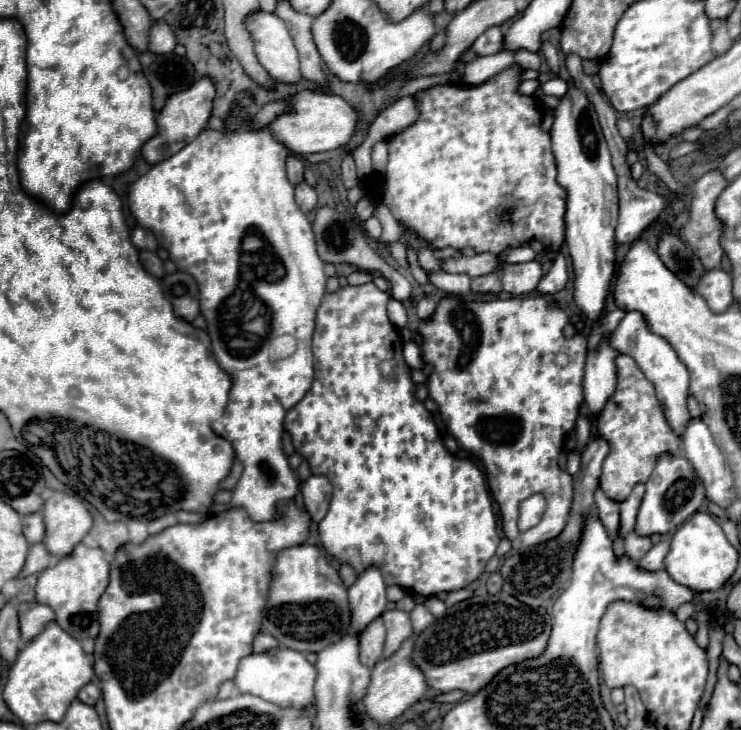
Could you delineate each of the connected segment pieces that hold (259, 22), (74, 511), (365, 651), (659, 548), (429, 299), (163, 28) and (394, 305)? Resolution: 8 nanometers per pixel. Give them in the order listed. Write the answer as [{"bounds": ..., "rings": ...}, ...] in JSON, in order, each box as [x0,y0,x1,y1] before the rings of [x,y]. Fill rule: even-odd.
[{"bounds":[247,11,299,85],"rings":[[[259,11],[247,19],[247,29],[253,33],[257,59],[269,75],[287,85],[299,83],[299,59],[285,23],[273,13]]]},{"bounds":[41,491,93,557],"rings":[[[53,491],[41,513],[47,527],[43,543],[55,557],[69,555],[93,525],[93,517],[77,493]]]},{"bounds":[359,617,385,667],"rings":[[[377,617],[359,633],[359,649],[363,665],[373,667],[383,655],[383,645],[385,645],[385,625],[383,619]]]},{"bounds":[637,539,667,571],"rings":[[[661,539],[655,547],[651,547],[649,553],[643,559],[639,559],[637,567],[645,571],[659,571],[663,555],[667,555],[667,539]]]},{"bounds":[417,295,437,319],"rings":[[[425,295],[425,297],[419,301],[419,305],[417,305],[417,315],[419,315],[419,319],[429,319],[429,317],[433,315],[433,311],[435,311],[435,305],[437,305],[435,295]]]},{"bounds":[149,21,177,53],"rings":[[[165,21],[153,23],[151,33],[149,33],[149,51],[151,53],[171,53],[175,45],[177,45],[175,31]]]},{"bounds":[387,299,407,329],"rings":[[[391,299],[389,305],[387,305],[387,317],[389,317],[389,321],[391,321],[397,329],[405,327],[405,323],[407,323],[407,313],[405,313],[403,303]]]}]

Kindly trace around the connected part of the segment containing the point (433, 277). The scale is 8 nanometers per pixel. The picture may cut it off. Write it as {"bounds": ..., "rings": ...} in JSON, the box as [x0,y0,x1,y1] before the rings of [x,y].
{"bounds":[427,271,471,295],"rings":[[[427,271],[427,277],[445,295],[463,295],[471,289],[471,277],[465,273],[451,275],[445,271]]]}

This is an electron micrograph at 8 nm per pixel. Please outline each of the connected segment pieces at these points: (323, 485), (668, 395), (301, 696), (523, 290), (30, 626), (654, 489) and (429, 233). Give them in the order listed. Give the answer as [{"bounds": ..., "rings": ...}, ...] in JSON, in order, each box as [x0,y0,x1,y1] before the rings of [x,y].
[{"bounds":[303,475,333,523],"rings":[[[311,475],[303,483],[303,501],[315,523],[319,523],[327,513],[331,491],[333,487],[325,475]]]},{"bounds":[607,313,691,437],"rings":[[[627,313],[621,323],[617,325],[617,329],[609,335],[607,343],[617,349],[619,353],[625,353],[625,355],[631,355],[637,365],[641,367],[641,371],[647,375],[647,379],[655,385],[655,391],[657,391],[657,399],[661,403],[661,409],[671,425],[671,429],[681,437],[687,423],[691,421],[691,415],[689,415],[689,409],[687,409],[687,397],[689,397],[689,373],[687,373],[687,367],[679,361],[679,357],[675,355],[673,347],[659,335],[651,333],[647,329],[647,325],[643,323],[643,317],[639,313]]]},{"bounds":[233,647,317,711],"rings":[[[279,647],[269,653],[261,653],[261,655],[253,653],[243,657],[233,681],[241,693],[257,695],[279,707],[295,707],[307,711],[309,707],[315,705],[315,691],[313,691],[315,679],[317,679],[317,671],[305,659],[303,653],[287,647]]]},{"bounds":[501,261,543,295],"rings":[[[527,261],[517,265],[503,265],[501,267],[501,281],[503,291],[509,295],[527,295],[535,291],[543,271],[539,261]]]},{"bounds":[19,603,55,641],"rings":[[[21,603],[19,605],[21,637],[25,641],[35,639],[35,635],[39,635],[51,621],[55,621],[55,613],[51,611],[51,607],[41,605],[41,603]]]},{"bounds":[635,453,705,537],"rings":[[[663,453],[657,459],[657,467],[651,473],[651,477],[647,479],[645,487],[647,487],[647,491],[641,501],[641,507],[637,513],[637,523],[635,523],[635,533],[643,535],[643,537],[651,537],[655,533],[665,535],[669,531],[675,531],[675,527],[685,523],[689,519],[689,515],[693,515],[705,499],[705,487],[699,481],[693,465],[685,457],[677,457],[677,455],[669,455],[669,453]]]},{"bounds":[369,65,565,255],"rings":[[[515,65],[475,87],[467,87],[467,85],[463,87],[463,85],[449,83],[449,85],[437,85],[437,87],[425,89],[413,95],[421,109],[421,117],[417,119],[417,123],[407,127],[403,133],[397,133],[387,139],[387,145],[389,145],[387,171],[385,171],[385,177],[375,177],[375,175],[369,177],[369,195],[383,201],[391,209],[395,219],[401,225],[405,225],[405,229],[415,231],[423,241],[431,243],[433,247],[453,247],[453,249],[473,247],[477,253],[489,251],[489,253],[499,255],[505,247],[519,245],[531,239],[539,239],[541,243],[549,243],[555,249],[559,249],[565,239],[565,191],[555,181],[557,167],[555,167],[555,157],[553,157],[551,143],[549,143],[549,133],[541,131],[541,109],[537,101],[533,97],[517,93],[517,85],[521,81],[519,75],[521,75],[521,67]]]}]

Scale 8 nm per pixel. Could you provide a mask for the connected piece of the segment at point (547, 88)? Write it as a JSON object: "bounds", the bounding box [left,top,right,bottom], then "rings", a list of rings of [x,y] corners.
{"bounds":[543,79,567,97],"rings":[[[549,79],[547,83],[543,83],[543,93],[553,95],[553,97],[561,97],[567,93],[567,83],[563,79]]]}

